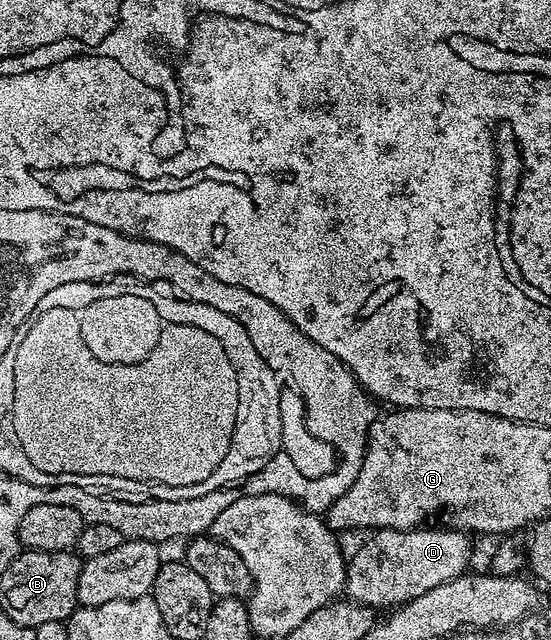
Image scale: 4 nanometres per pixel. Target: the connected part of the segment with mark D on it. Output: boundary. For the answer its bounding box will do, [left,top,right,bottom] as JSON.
[344,526,472,610]

